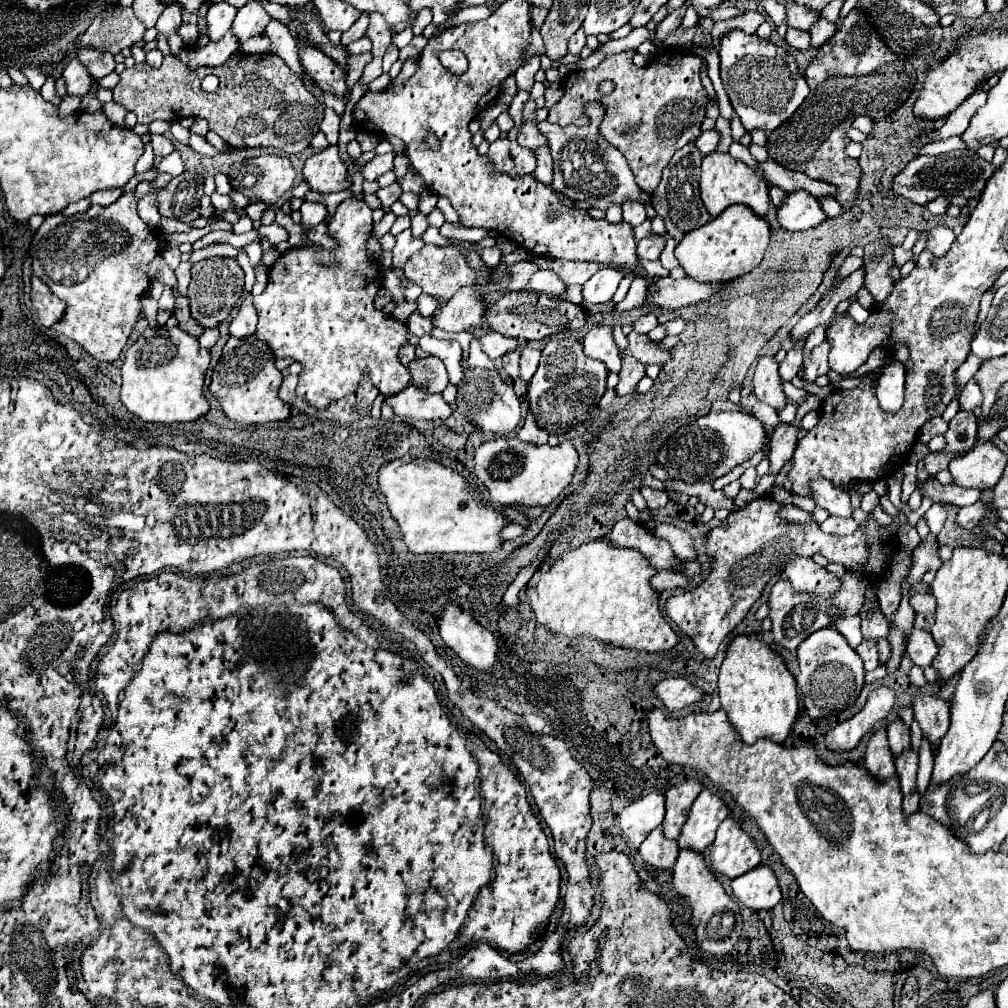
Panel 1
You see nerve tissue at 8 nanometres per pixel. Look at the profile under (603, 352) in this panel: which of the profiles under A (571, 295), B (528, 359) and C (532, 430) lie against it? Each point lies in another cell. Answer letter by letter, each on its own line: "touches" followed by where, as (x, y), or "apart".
A: apart
B: apart
C: apart

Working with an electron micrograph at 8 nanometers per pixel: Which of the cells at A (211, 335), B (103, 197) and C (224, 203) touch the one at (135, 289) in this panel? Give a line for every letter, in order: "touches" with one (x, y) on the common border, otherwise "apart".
A: apart
B: touches (107, 204)
C: apart

